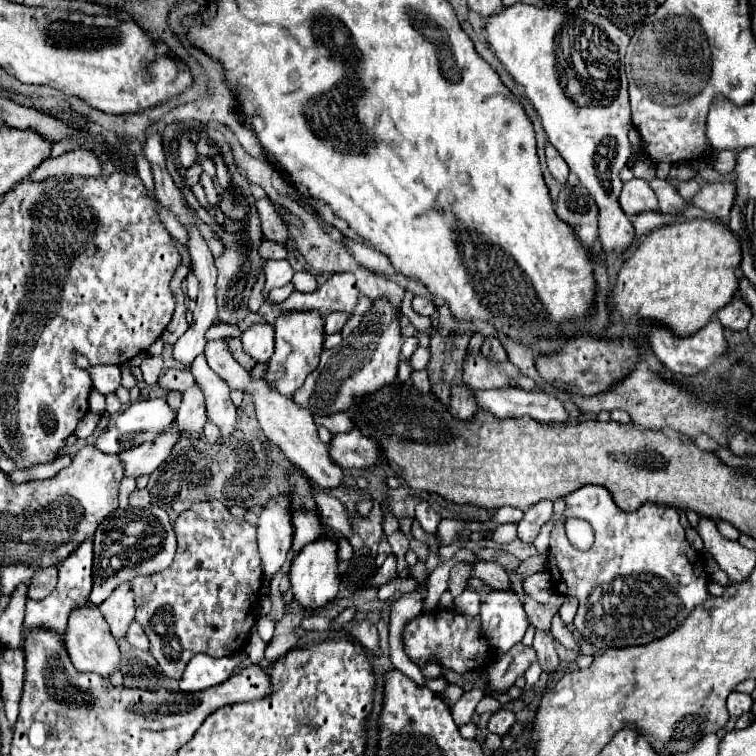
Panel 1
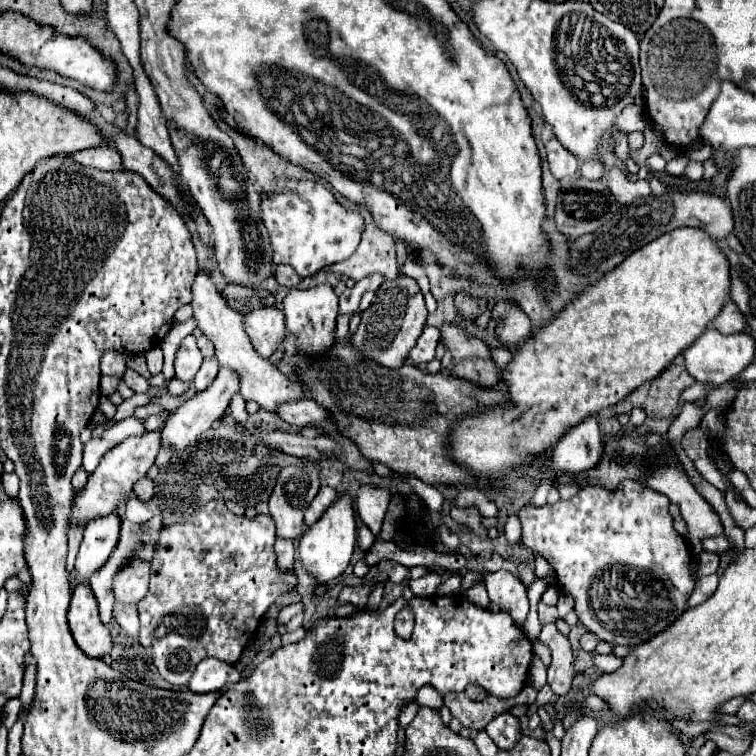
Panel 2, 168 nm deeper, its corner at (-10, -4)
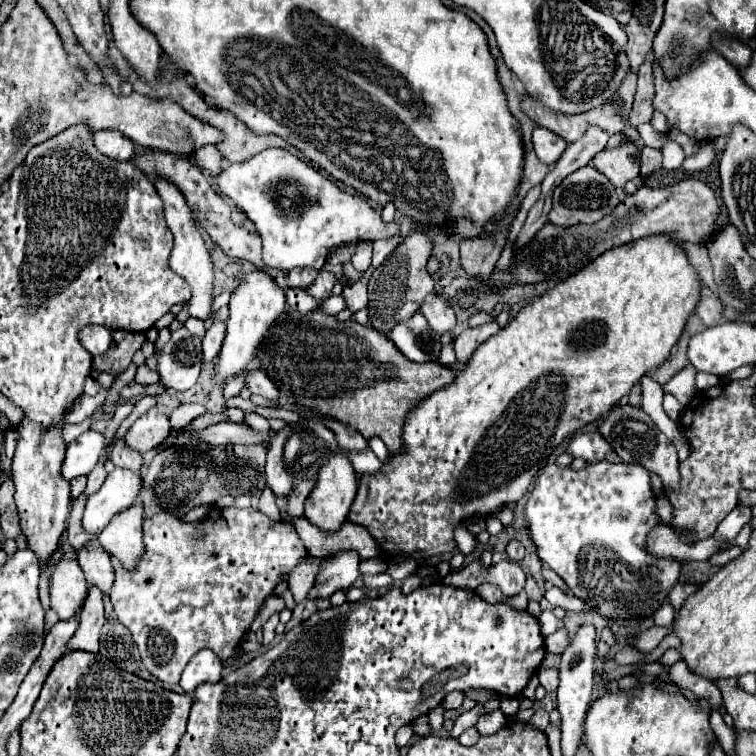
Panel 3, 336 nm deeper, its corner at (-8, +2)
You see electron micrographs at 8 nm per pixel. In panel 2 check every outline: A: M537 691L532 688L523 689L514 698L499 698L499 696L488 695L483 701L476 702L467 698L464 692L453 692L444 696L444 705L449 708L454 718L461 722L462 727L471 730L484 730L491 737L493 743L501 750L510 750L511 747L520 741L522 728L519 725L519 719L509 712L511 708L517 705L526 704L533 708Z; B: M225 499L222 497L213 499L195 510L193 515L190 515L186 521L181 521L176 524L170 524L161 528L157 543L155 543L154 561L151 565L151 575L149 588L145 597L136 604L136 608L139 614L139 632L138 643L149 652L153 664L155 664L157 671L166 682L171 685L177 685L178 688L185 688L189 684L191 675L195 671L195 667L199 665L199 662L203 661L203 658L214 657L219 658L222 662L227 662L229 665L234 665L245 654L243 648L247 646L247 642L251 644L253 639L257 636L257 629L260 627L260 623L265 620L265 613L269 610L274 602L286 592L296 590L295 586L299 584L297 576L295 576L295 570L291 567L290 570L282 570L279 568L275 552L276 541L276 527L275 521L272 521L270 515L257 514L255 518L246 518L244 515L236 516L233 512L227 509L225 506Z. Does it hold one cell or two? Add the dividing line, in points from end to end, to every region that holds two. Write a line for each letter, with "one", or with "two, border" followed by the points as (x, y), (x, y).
A: two, border (508, 712), (499, 713), (484, 729)
B: one

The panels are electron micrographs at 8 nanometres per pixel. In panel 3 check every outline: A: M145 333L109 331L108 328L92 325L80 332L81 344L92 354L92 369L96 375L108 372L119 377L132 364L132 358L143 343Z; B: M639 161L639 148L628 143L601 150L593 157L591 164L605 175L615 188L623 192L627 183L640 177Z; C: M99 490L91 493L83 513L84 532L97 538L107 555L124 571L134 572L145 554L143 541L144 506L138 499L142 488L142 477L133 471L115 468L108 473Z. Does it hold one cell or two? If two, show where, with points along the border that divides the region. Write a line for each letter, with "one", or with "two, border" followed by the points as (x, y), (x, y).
A: two, border (112, 331), (111, 347), (103, 354), (92, 357)
B: one
C: two, border (138, 503), (127, 507), (117, 514), (97, 537)

